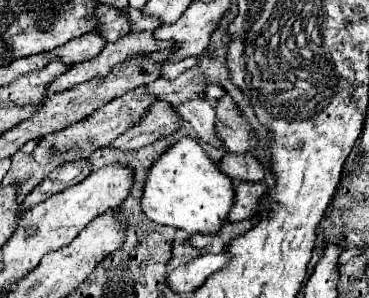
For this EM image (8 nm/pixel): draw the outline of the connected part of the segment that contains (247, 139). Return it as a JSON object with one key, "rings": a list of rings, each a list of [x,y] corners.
{"rings":[[[228,94],[216,100],[214,112],[216,112],[214,130],[226,152],[240,154],[250,150],[256,144],[256,138],[252,136],[250,128],[240,118],[240,112],[236,110],[236,104],[232,102]]]}

